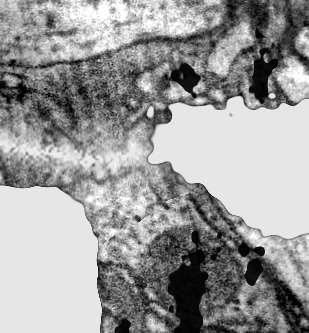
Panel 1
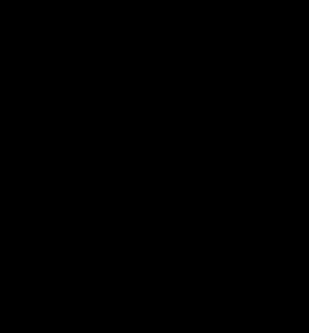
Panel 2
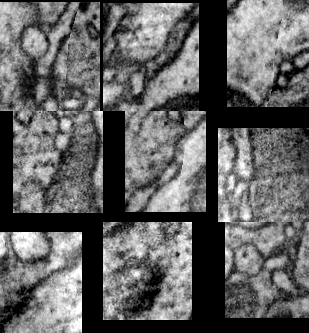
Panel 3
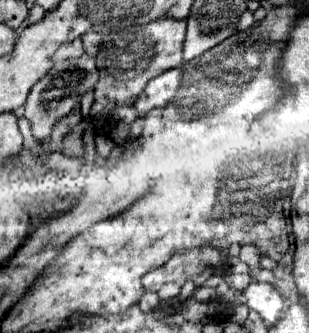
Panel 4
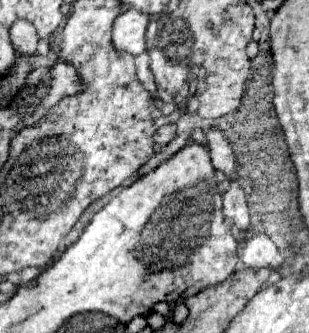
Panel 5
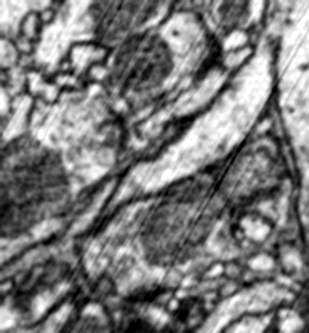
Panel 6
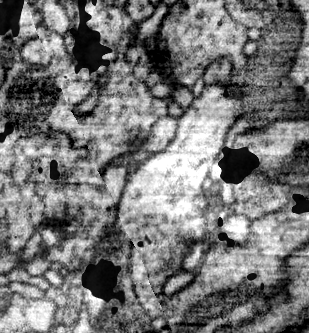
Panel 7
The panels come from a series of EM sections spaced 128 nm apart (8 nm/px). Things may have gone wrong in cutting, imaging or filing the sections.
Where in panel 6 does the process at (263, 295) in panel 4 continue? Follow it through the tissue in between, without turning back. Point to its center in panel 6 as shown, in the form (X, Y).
(290, 323)

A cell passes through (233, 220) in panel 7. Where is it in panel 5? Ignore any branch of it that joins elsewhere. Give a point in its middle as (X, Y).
(260, 252)

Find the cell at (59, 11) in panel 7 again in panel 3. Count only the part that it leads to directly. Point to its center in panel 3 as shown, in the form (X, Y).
(280, 261)

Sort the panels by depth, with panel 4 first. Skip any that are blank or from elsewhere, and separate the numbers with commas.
4, 6, 1, 5, 3, 7

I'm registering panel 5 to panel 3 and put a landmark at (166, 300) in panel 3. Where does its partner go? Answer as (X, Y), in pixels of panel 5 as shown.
(80, 185)

